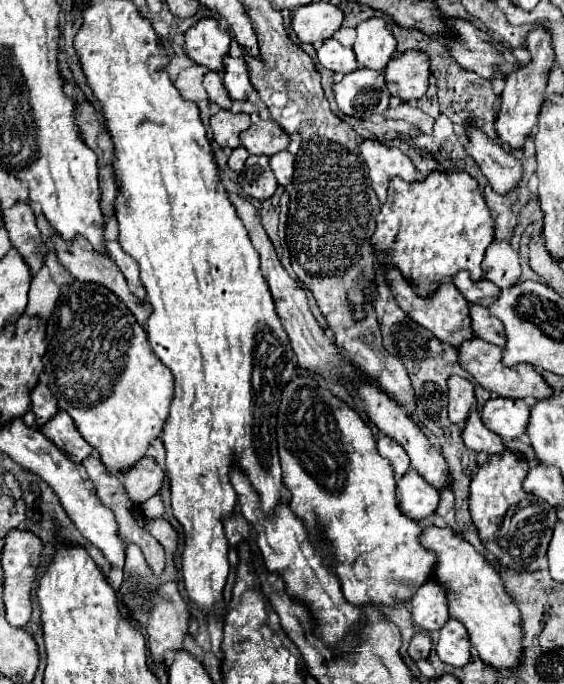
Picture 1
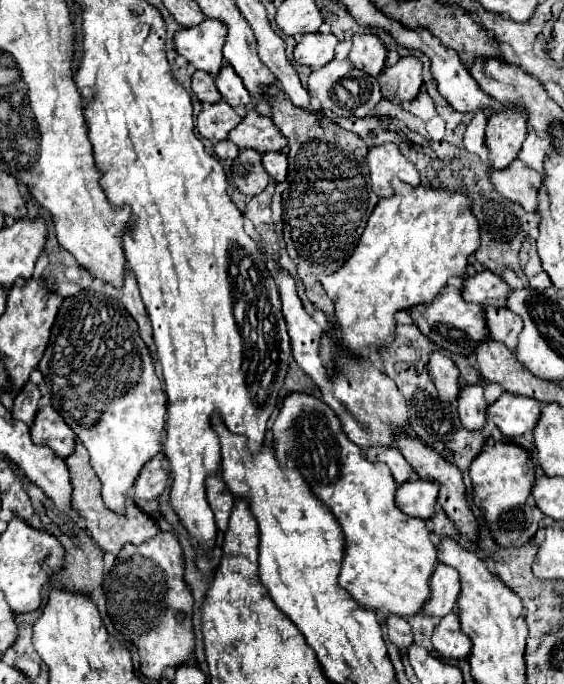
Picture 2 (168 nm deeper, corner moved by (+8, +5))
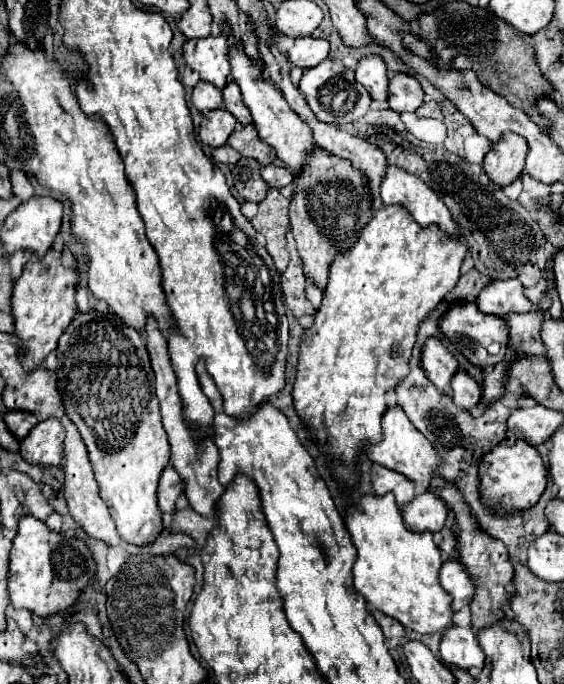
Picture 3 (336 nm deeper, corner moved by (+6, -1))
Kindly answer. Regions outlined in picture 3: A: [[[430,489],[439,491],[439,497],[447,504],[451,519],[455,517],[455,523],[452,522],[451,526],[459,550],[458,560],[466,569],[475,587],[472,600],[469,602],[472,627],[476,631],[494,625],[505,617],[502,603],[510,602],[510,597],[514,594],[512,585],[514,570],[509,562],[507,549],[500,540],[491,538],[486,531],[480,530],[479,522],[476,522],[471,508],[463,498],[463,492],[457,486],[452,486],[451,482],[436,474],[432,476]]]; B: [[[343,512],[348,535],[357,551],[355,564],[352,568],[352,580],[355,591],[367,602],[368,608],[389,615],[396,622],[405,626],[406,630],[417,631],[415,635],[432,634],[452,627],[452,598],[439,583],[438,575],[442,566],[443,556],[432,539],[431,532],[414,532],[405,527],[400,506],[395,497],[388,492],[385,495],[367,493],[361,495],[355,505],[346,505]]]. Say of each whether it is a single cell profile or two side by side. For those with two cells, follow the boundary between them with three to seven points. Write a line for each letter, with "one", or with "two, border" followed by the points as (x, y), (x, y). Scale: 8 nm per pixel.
A: one
B: one

